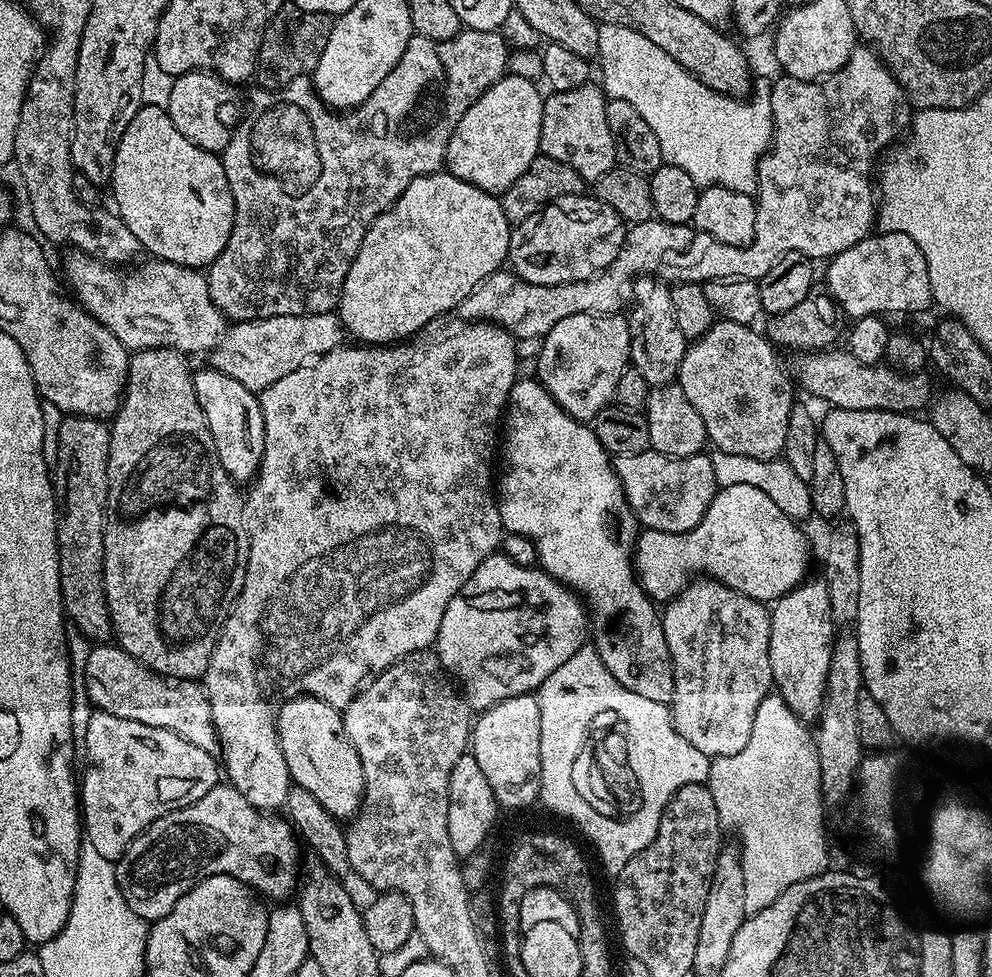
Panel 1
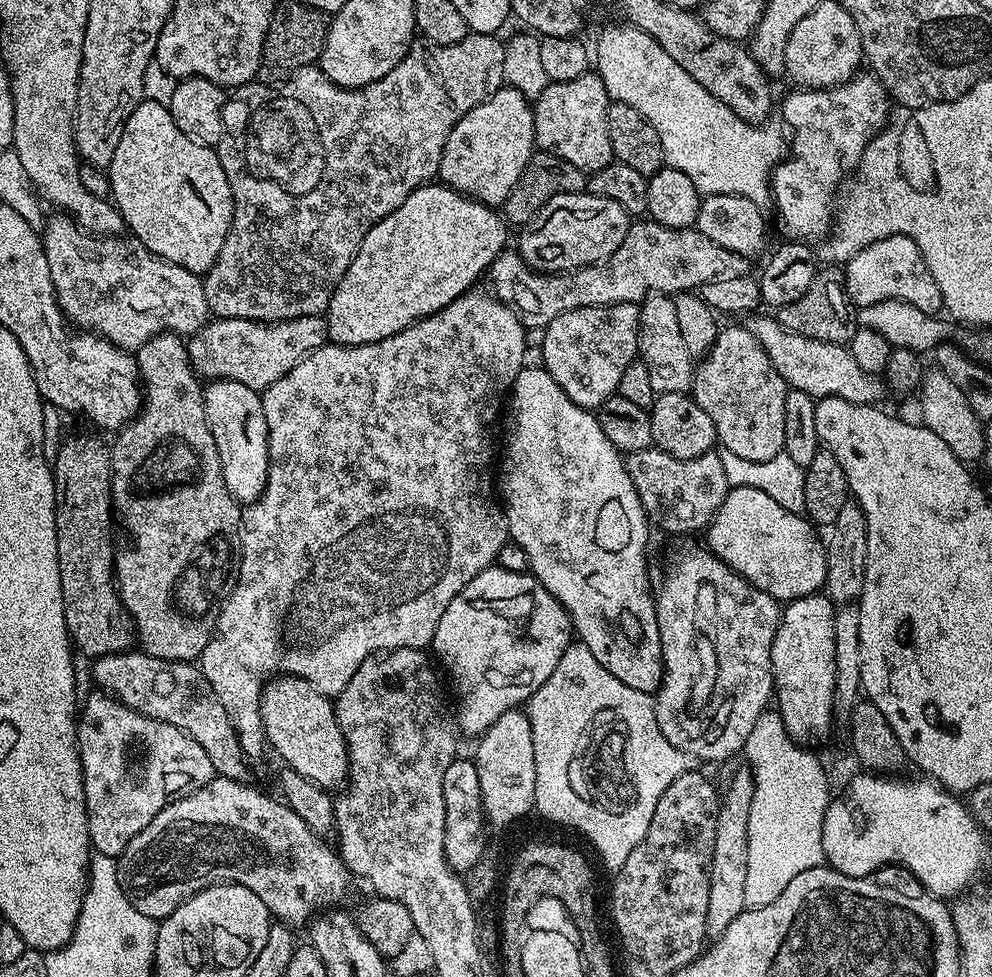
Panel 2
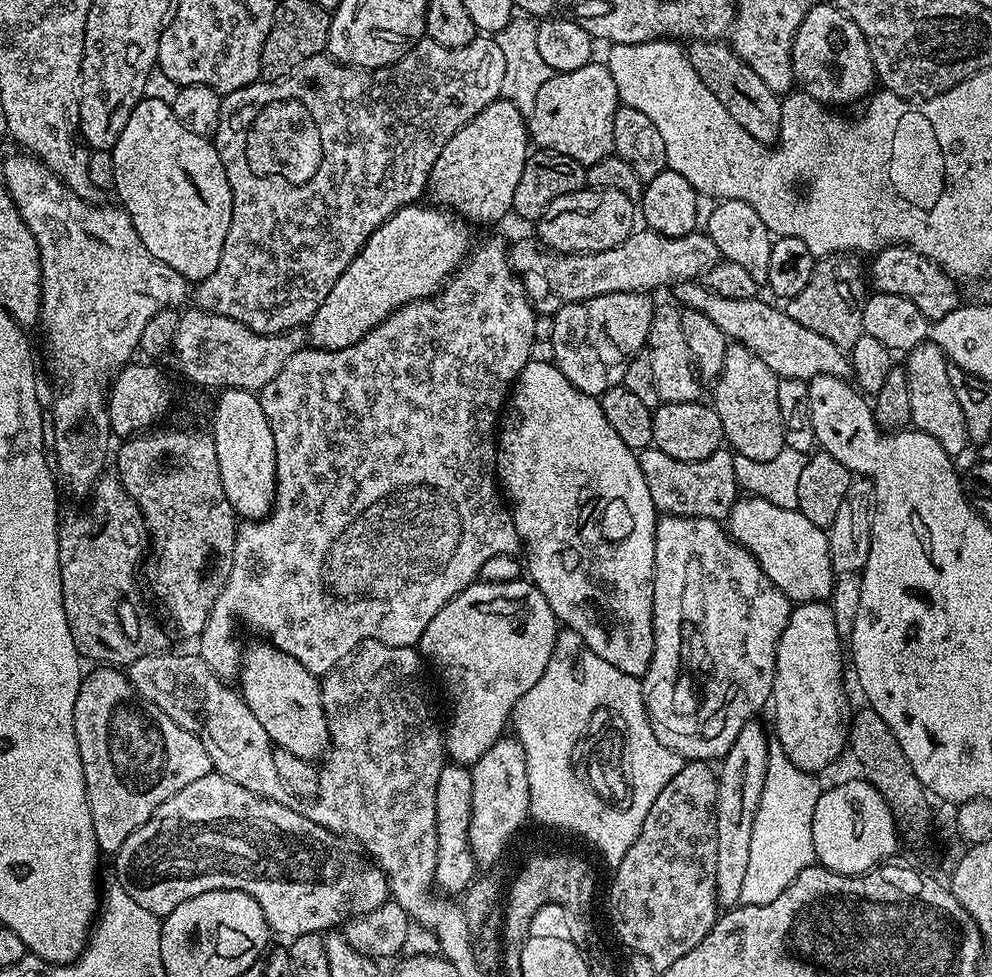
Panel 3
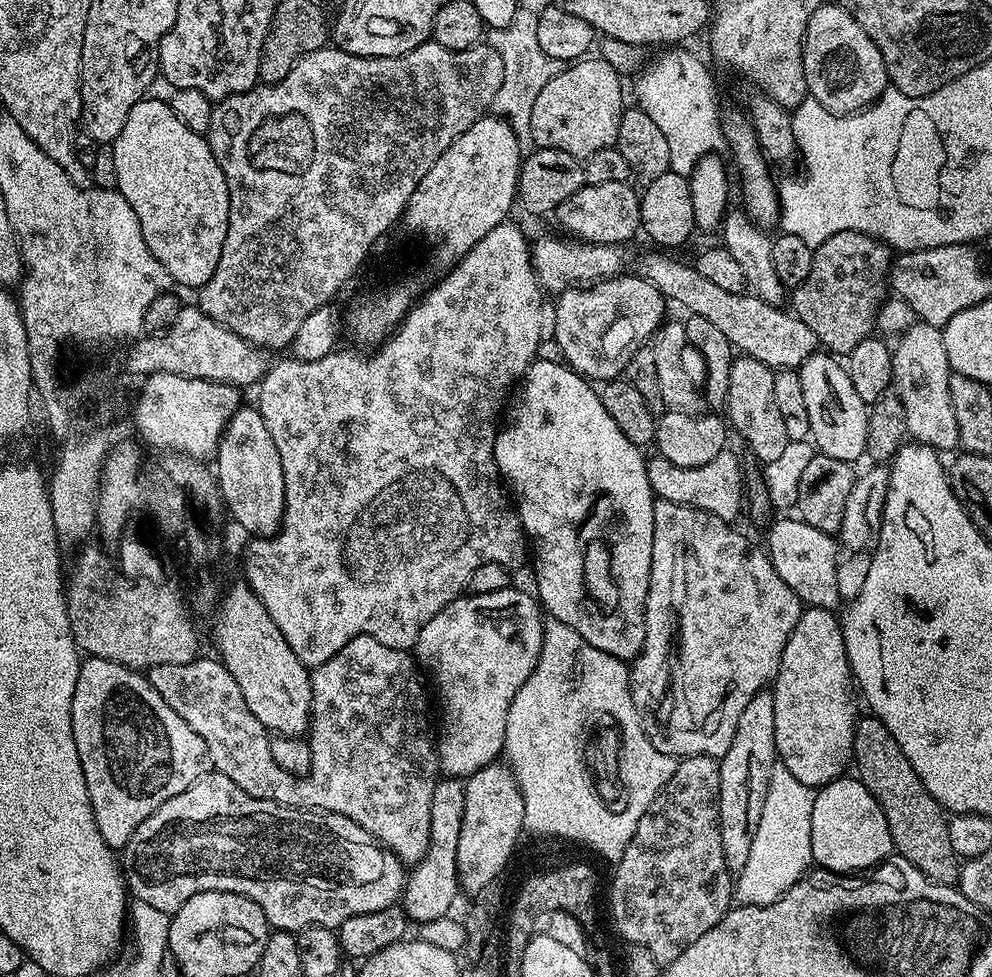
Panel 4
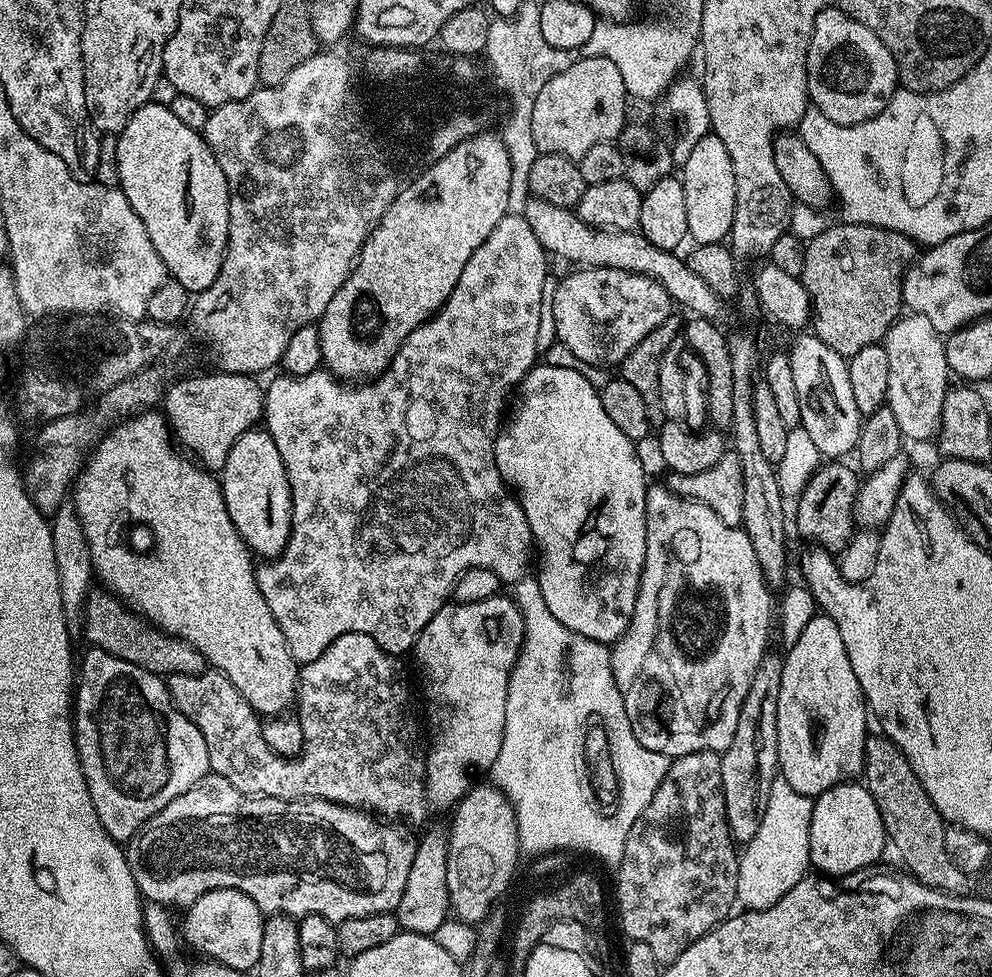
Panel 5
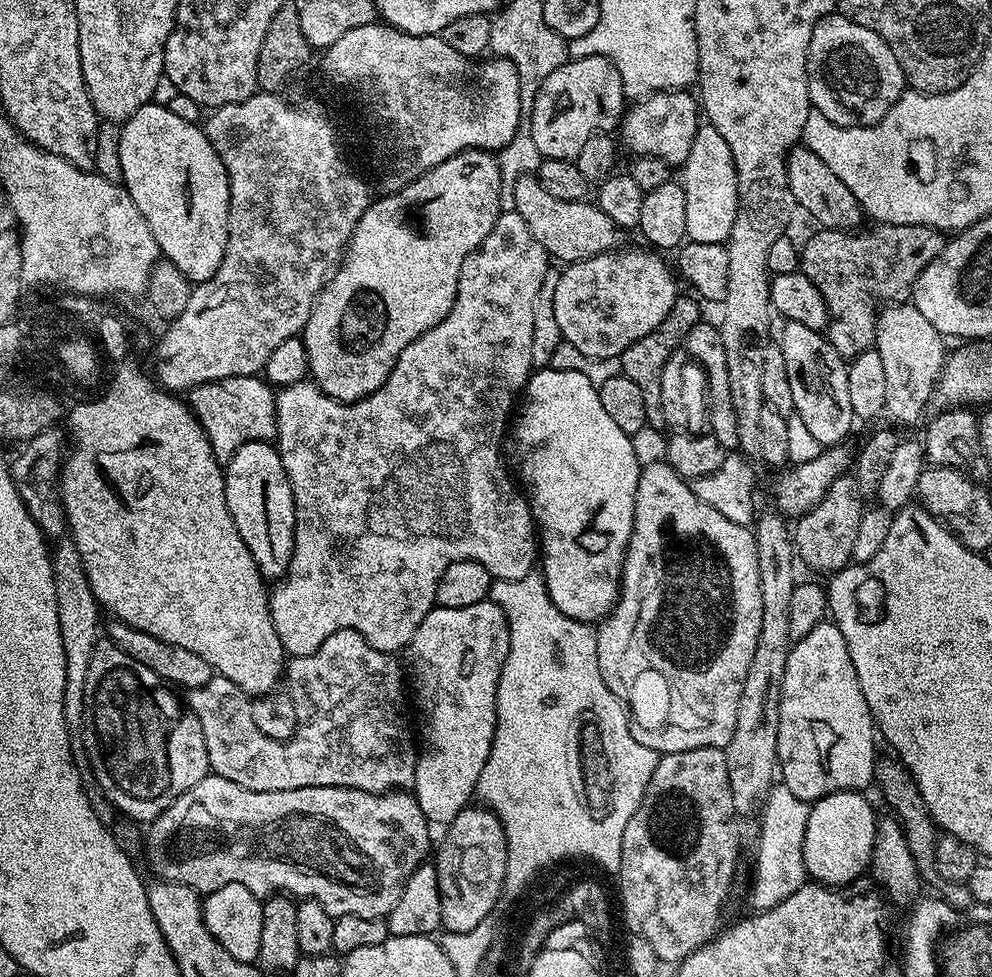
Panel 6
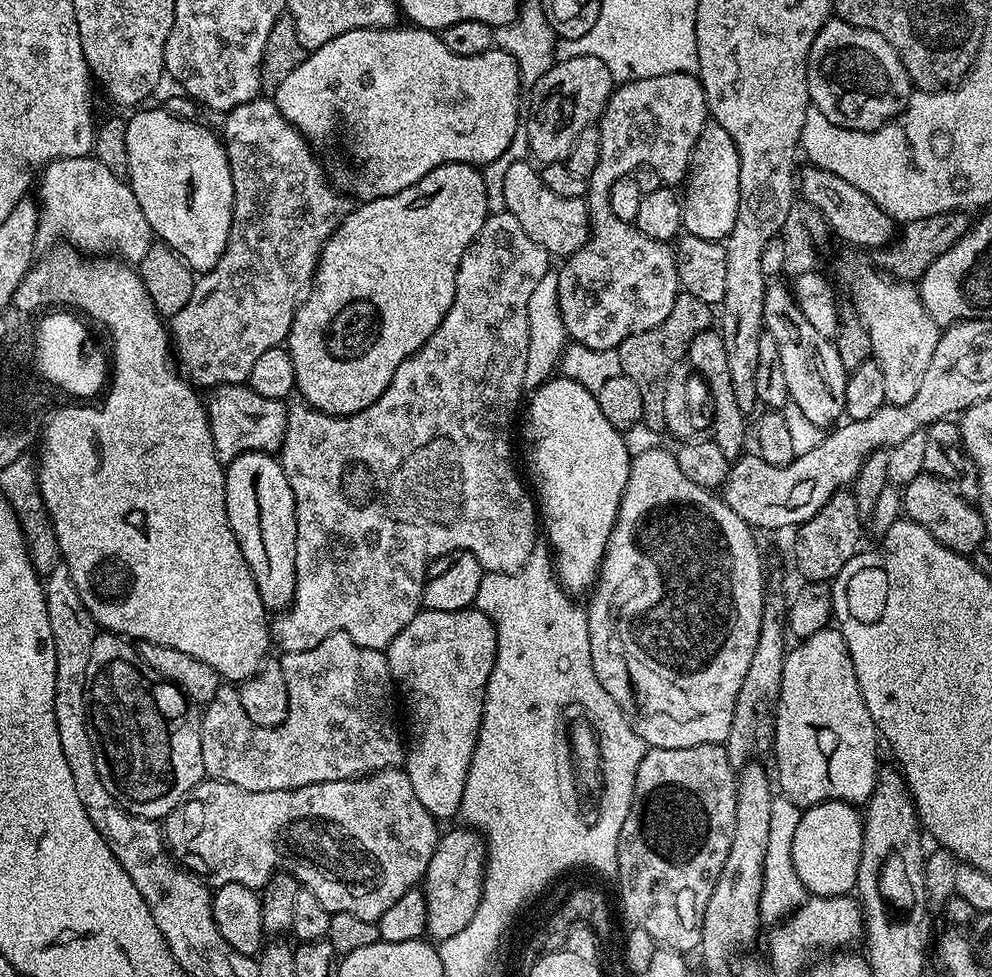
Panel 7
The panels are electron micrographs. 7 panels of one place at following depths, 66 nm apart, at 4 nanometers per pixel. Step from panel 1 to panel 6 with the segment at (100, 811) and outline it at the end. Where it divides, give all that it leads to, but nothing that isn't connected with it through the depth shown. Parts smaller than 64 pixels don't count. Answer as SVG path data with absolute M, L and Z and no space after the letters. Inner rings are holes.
M107 638L97 639L94 646L94 654L90 658L90 670L86 670L86 682L84 683L84 722L82 725L82 733L84 732L83 751L88 754L88 764L92 772L96 775L96 784L104 791L104 796L121 812L124 816L129 816L132 820L144 820L143 822L151 822L156 817L162 815L167 808L174 803L182 794L186 794L186 790L190 790L190 786L194 786L203 778L209 775L208 755L206 754L206 742L202 738L202 726L198 722L196 715L190 711L172 692L165 681L158 678L158 674L154 674L154 670L150 670L150 666L142 666L142 662L134 662L134 658L130 658L130 654L126 654L117 644L112 643Z

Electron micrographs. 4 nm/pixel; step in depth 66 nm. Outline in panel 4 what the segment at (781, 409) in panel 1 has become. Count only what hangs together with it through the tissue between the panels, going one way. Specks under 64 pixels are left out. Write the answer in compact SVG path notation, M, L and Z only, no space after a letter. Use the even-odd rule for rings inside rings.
M737 355L730 370L730 386L728 387L728 403L726 420L729 425L748 443L748 448L760 459L761 465L774 462L788 445L786 425L782 423L782 413L774 399L774 378L776 372L767 368L753 356Z

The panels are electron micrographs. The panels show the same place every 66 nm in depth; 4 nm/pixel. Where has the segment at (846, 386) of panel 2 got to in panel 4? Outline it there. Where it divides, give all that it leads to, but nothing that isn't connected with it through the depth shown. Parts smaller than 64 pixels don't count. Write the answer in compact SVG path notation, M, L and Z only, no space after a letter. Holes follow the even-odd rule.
M653 252L645 254L638 264L638 275L649 280L657 288L665 301L685 308L685 313L708 319L717 330L722 330L737 353L753 356L767 368L799 369L817 351L818 345L814 330L806 326L791 311L783 307L767 304L751 294L730 294L730 290L721 290L715 282L702 278L691 263L682 264L678 260L670 260L669 255Z

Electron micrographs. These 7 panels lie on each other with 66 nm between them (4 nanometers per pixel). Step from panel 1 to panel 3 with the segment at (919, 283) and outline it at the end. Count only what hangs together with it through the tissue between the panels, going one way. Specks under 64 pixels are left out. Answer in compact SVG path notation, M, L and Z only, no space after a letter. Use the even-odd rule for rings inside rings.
M894 244L891 248L879 249L871 257L871 260L871 287L878 292L910 298L910 302L914 302L914 306L918 306L918 310L922 310L922 314L930 322L938 318L946 318L946 314L950 314L950 310L960 307L962 297L956 293L957 281L953 280L939 264L927 260L925 256L920 256L912 248L906 248L902 244Z

